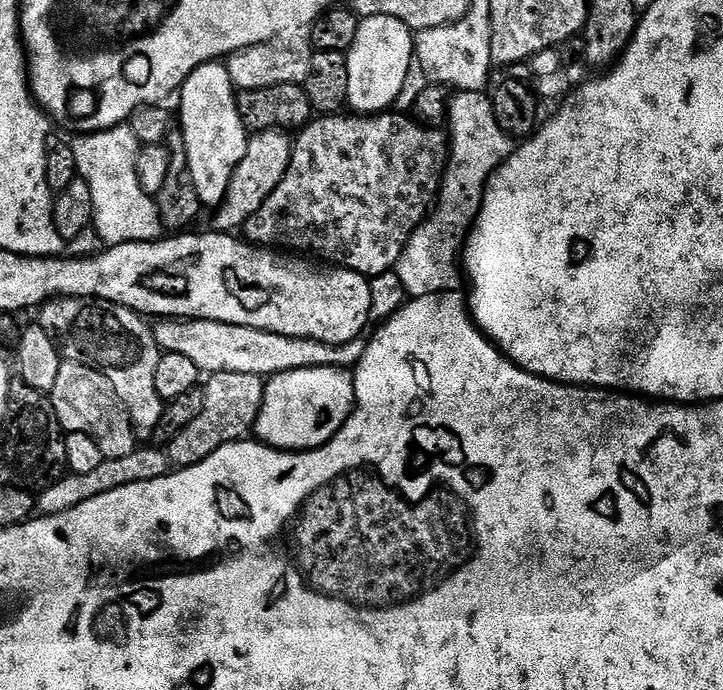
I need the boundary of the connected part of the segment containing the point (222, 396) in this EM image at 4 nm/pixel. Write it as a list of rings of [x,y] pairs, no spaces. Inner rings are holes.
[[[214,372],[207,380],[202,388],[205,396],[202,414],[182,429],[166,448],[169,461],[181,469],[210,458],[210,454],[214,454],[214,450],[218,450],[224,444],[234,444],[237,440],[245,439],[255,429],[256,419],[264,405],[265,377]]]

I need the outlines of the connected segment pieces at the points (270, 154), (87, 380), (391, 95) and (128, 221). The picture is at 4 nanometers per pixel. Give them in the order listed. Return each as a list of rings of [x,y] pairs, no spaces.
[[[267,128],[265,132],[255,133],[249,139],[246,154],[242,158],[242,162],[238,162],[238,166],[230,178],[226,198],[220,207],[215,209],[215,231],[232,234],[243,229],[245,222],[259,210],[262,202],[266,202],[266,198],[270,198],[270,194],[274,194],[278,182],[282,182],[282,178],[290,166],[293,143],[293,137],[287,131],[279,128]]]
[[[64,360],[50,395],[61,429],[65,433],[81,432],[94,438],[105,460],[126,458],[126,454],[138,447],[138,435],[132,427],[130,414],[115,393],[110,378],[104,376],[99,369],[86,366],[82,362]]]
[[[366,18],[358,26],[358,38],[347,52],[348,87],[347,107],[356,114],[379,114],[391,109],[400,96],[408,71],[414,68],[414,33],[398,22],[398,18]]]
[[[120,125],[108,128],[106,131],[80,134],[73,137],[70,143],[74,150],[74,158],[77,159],[77,175],[84,179],[91,188],[91,200],[95,206],[94,227],[99,232],[99,236],[103,238],[105,245],[161,239],[164,227],[156,201],[145,194],[138,182],[137,155],[142,145],[134,138],[131,127]]]

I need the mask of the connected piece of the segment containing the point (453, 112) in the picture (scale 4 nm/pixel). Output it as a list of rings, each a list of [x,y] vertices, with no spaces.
[[[457,91],[449,103],[446,124],[452,127],[452,136],[450,132],[450,151],[446,156],[438,199],[424,223],[416,227],[404,249],[405,261],[420,260],[420,264],[405,263],[405,274],[417,276],[420,280],[432,280],[439,274],[440,268],[436,265],[436,259],[440,256],[436,249],[439,244],[444,244],[444,252],[450,259],[461,259],[464,245],[484,201],[488,180],[514,151],[513,137],[504,131],[491,99],[484,92]]]

